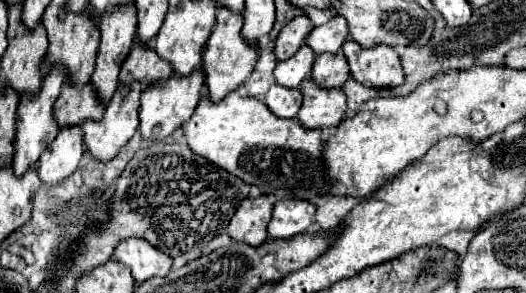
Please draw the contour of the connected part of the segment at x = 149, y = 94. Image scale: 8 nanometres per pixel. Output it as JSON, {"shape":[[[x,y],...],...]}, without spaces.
{"shape":[[[196,69],[188,77],[178,77],[172,73],[166,83],[144,89],[140,97],[140,103],[142,103],[140,105],[140,135],[150,141],[162,141],[170,137],[176,129],[182,129],[184,123],[192,117],[200,101],[200,93],[204,89],[202,85],[204,85],[204,73]]]}

